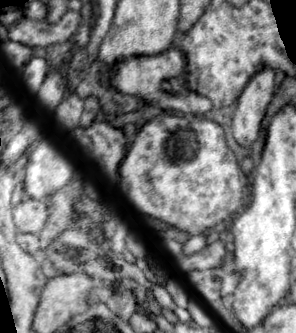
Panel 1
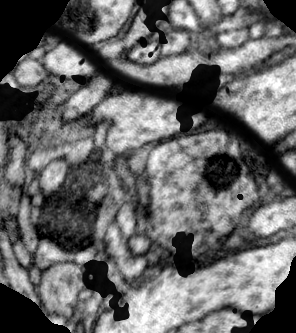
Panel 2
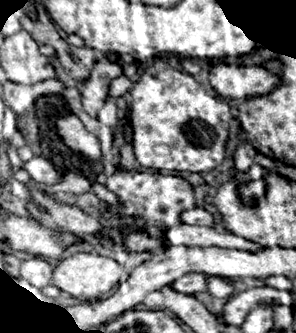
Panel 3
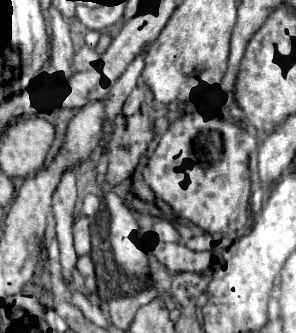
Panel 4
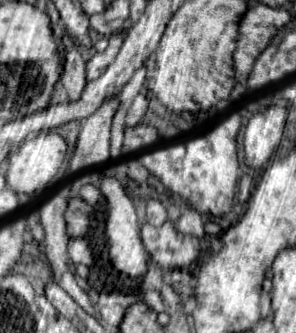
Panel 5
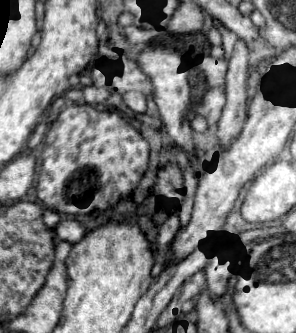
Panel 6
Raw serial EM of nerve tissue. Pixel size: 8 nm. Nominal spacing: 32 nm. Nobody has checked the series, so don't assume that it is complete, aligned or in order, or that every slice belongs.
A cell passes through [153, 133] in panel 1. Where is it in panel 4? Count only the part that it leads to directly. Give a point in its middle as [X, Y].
[203, 174]

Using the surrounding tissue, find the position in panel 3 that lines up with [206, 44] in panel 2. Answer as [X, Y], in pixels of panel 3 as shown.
[252, 280]

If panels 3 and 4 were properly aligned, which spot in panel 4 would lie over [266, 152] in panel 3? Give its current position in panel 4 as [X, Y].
[237, 83]

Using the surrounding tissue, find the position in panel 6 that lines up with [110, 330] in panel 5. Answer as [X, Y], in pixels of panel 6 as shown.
[190, 0]

